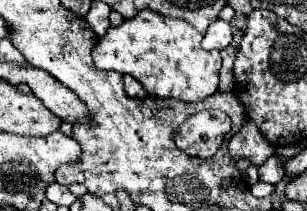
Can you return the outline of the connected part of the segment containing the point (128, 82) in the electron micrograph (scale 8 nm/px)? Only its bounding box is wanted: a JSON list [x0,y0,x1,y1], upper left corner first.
[124,75,148,99]

